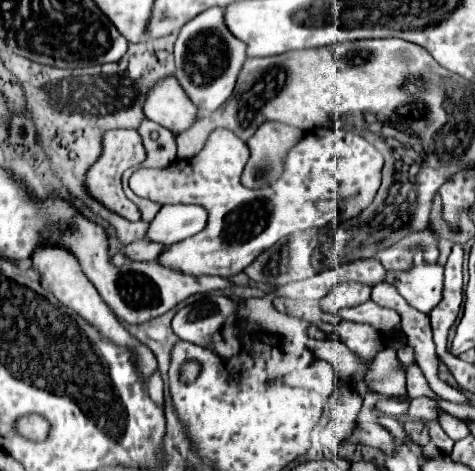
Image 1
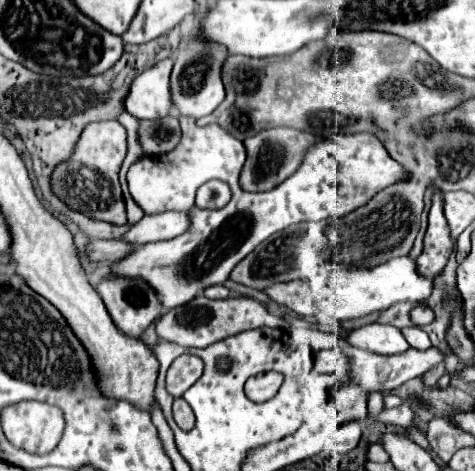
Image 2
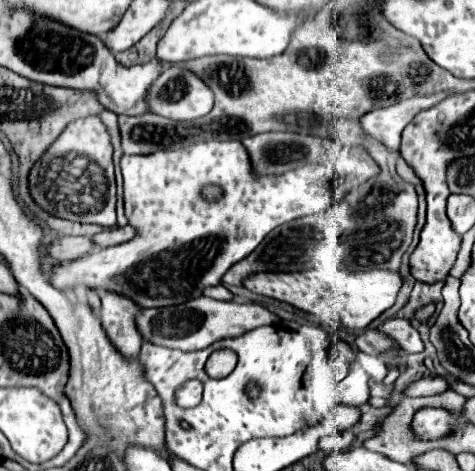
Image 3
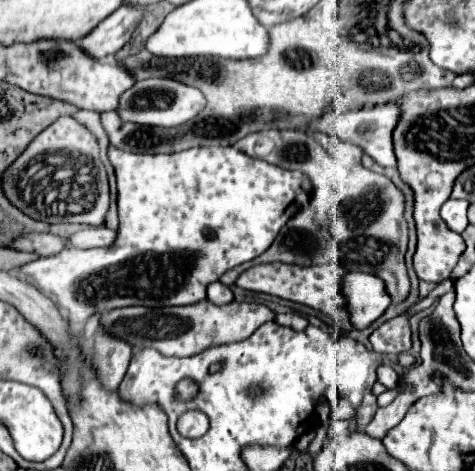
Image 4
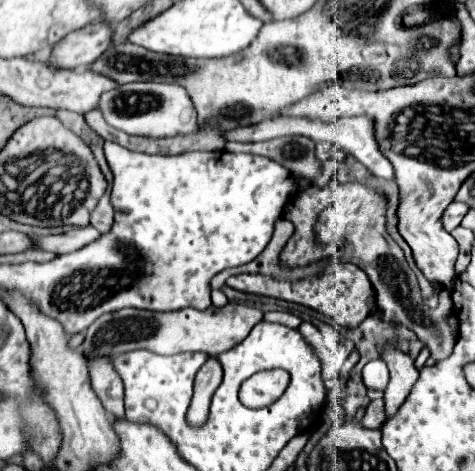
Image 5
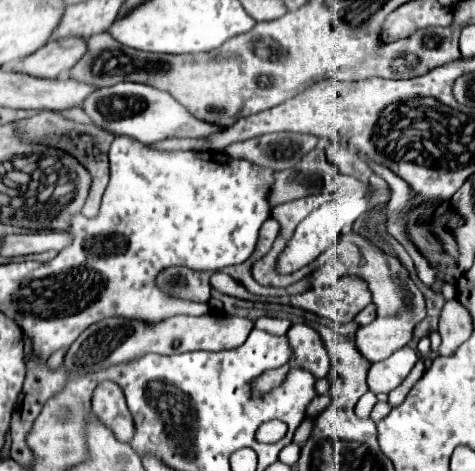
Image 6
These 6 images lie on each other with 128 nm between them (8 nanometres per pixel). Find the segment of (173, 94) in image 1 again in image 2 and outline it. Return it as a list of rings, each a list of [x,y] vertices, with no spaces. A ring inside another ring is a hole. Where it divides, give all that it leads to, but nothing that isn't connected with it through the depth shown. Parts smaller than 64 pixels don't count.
[[[162,60],[152,68],[139,73],[130,86],[130,94],[124,102],[126,112],[140,120],[160,120],[174,116],[170,94],[172,60]]]

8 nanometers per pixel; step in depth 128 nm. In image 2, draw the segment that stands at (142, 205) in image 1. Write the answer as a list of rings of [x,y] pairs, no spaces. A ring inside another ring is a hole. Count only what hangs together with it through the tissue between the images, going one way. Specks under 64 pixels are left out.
[[[128,190],[124,192],[124,200],[126,200],[126,210],[128,210],[128,220],[130,220],[130,224],[140,222],[142,216],[144,216],[144,210],[142,210],[134,200],[132,200],[132,196],[130,196]]]

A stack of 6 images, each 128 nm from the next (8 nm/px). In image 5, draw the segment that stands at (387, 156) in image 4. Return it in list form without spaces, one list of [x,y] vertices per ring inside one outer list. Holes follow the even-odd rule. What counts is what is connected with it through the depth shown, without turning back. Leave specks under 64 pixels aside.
[[[280,116],[274,120],[264,120],[256,126],[246,126],[242,128],[242,136],[228,136],[228,140],[240,140],[240,142],[252,142],[252,140],[268,140],[268,138],[278,138],[278,136],[288,136],[288,134],[300,134],[308,136],[314,142],[330,142],[342,152],[354,156],[360,160],[372,174],[380,178],[394,178],[394,168],[390,160],[380,152],[374,136],[374,120],[368,116],[350,116],[350,118],[338,118],[334,122],[318,122],[318,120],[308,120],[308,118],[290,118],[290,116]]]

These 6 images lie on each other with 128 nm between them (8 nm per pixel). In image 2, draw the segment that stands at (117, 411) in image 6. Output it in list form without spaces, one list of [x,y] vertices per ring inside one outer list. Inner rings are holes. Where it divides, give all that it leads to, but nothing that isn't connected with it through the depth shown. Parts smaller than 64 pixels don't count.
[[[108,276],[108,278],[100,280],[96,290],[102,296],[102,300],[104,300],[112,320],[116,322],[116,326],[128,336],[138,338],[140,332],[144,332],[162,314],[162,304],[160,304],[160,298],[158,298],[156,290],[150,284],[144,284],[144,280]]]

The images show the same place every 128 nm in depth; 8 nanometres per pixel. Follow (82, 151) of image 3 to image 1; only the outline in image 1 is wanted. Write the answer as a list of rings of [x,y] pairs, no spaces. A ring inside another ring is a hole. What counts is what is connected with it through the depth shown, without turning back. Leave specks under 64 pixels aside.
[[[110,130],[104,134],[104,152],[100,156],[100,160],[90,168],[88,172],[88,190],[92,196],[96,196],[106,208],[118,212],[120,216],[136,222],[140,220],[140,210],[136,208],[136,204],[124,194],[122,188],[122,174],[124,170],[128,170],[130,166],[138,166],[142,164],[142,158],[146,158],[144,154],[144,144],[140,144],[140,134],[136,130]]]

